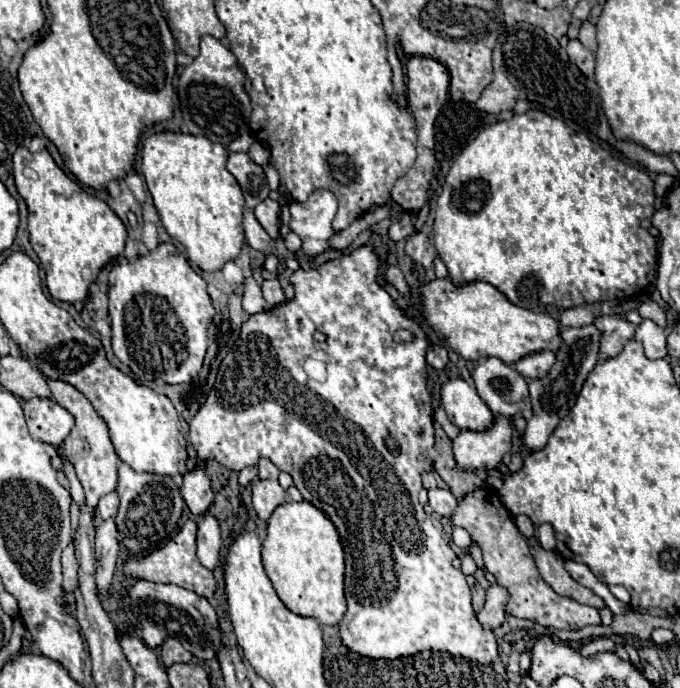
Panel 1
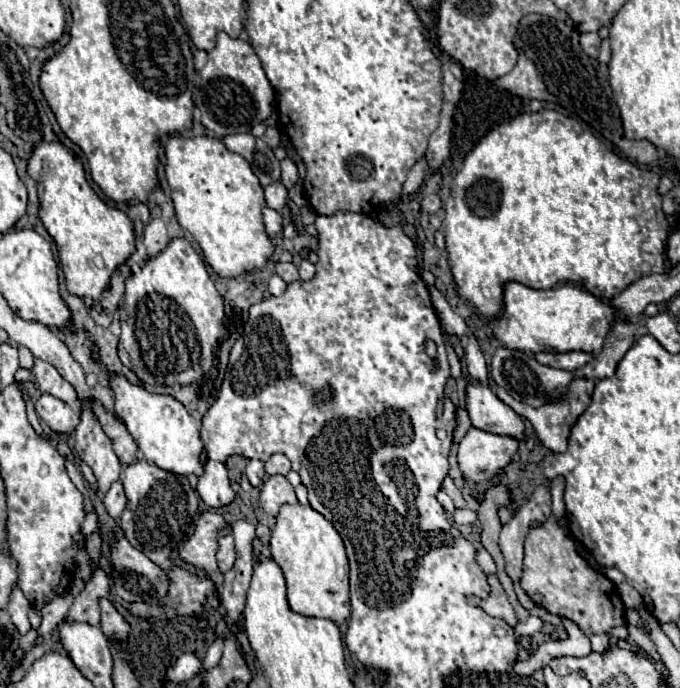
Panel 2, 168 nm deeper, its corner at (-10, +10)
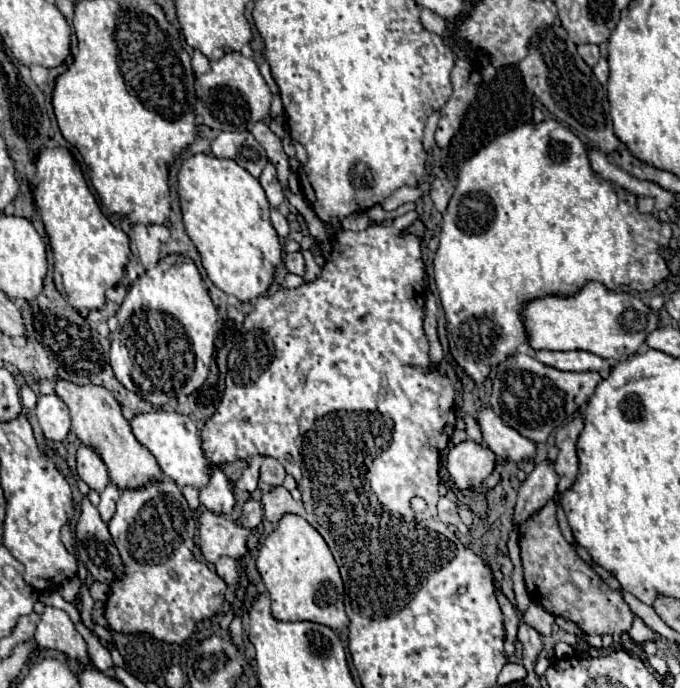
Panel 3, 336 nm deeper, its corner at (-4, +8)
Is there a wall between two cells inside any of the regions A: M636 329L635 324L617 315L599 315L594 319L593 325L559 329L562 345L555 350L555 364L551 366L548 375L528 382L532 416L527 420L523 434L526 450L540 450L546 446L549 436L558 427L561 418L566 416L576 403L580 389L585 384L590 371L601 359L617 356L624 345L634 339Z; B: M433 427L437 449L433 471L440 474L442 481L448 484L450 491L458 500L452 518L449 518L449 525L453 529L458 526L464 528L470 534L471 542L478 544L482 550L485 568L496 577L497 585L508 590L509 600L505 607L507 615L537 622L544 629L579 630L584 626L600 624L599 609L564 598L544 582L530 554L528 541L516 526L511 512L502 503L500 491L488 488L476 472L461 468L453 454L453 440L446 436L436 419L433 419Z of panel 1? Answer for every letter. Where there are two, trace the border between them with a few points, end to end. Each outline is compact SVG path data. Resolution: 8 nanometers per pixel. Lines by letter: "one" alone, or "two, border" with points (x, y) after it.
A: two, border (593, 324), (600, 335), (598, 350), (598, 357), (600, 359)
B: two, border (486, 487), (478, 487), (468, 491), (457, 499)

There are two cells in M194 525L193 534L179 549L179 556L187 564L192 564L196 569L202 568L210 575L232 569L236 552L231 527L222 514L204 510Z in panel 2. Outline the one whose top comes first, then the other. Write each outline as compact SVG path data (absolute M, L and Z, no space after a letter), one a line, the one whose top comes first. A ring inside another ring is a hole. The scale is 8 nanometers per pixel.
M204 510L198 515L194 525L193 534L179 549L179 556L187 564L192 564L196 569L202 568L211 575L219 571L219 537L224 527L229 527L228 522L219 512Z
M224 527L219 537L219 549L217 550L217 564L220 573L228 572L234 566L236 552L231 534L231 527Z

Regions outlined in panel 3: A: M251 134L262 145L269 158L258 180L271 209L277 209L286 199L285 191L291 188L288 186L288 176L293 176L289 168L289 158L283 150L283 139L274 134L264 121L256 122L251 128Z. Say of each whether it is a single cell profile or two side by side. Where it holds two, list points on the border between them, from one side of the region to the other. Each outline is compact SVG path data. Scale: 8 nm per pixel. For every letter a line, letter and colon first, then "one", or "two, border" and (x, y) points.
A: two, border (269, 161), (275, 166), (277, 180), (284, 191)

